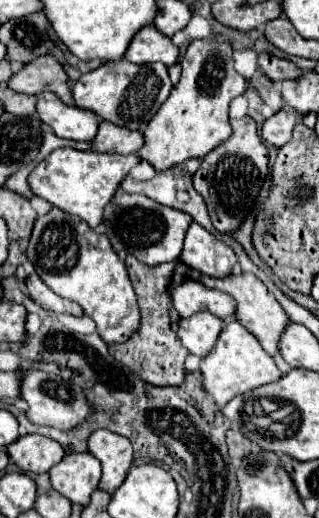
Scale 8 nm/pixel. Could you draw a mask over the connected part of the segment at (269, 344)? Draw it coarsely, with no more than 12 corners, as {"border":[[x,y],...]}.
{"border":[[253,274],[209,278],[207,288],[237,300],[237,320],[279,354],[289,316]]}

